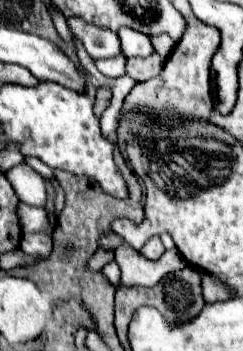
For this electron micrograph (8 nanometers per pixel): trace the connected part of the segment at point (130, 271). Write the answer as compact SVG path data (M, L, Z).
M123 244L115 250L115 262L121 268L121 280L115 284L123 286L145 286L151 288L163 276L177 272L185 266L185 260L176 247L165 253L159 260L151 261L141 256L141 252L133 250L129 244Z

